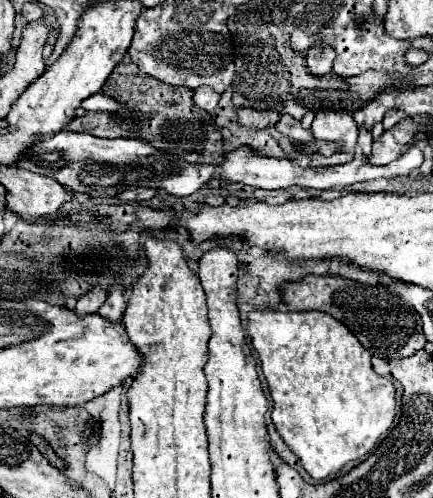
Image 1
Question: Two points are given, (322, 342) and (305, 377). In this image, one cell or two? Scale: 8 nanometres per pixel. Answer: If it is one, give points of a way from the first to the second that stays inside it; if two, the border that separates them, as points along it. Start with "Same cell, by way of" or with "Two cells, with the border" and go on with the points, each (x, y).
Same cell, by way of (311, 354)

